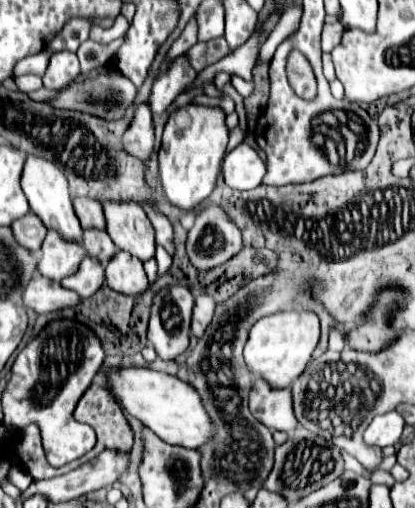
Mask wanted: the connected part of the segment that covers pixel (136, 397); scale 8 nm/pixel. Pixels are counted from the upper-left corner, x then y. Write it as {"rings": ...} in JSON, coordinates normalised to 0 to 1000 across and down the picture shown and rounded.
{"rings":[[[282,726],[263,734],[263,762],[272,781],[296,789],[296,801],[359,841],[383,864],[451,884],[484,884],[518,860],[518,833],[499,817],[480,774],[422,738],[369,726]]]}

